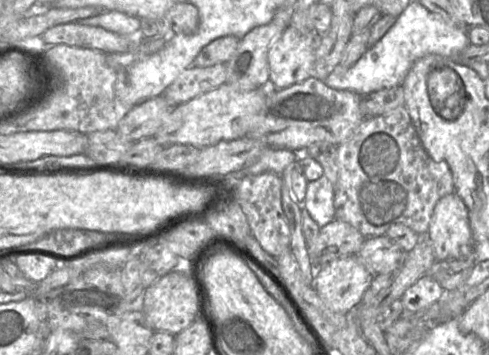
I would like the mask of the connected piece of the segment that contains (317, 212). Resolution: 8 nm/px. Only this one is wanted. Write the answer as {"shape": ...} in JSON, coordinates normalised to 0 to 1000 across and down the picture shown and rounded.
{"shape":[[[661,493],[652,504],[628,515],[626,549],[616,575],[618,589],[624,586],[656,642],[685,617],[681,561],[683,524]]]}

